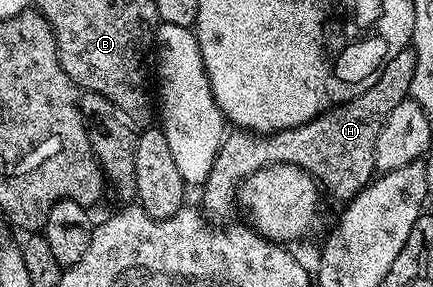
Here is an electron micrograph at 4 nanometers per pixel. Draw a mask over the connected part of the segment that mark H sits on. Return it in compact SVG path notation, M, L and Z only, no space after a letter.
M403 51L382 66L378 76L363 93L344 105L334 106L327 113L322 113L300 127L269 135L245 131L227 132L212 163L212 171L200 189L201 212L210 219L228 216L236 209L236 198L242 181L274 165L298 166L312 175L314 181L323 190L326 188L339 203L350 201L372 180L375 172L376 135L380 135L380 127L384 119L388 119L392 107L407 100L413 70L413 52Z

